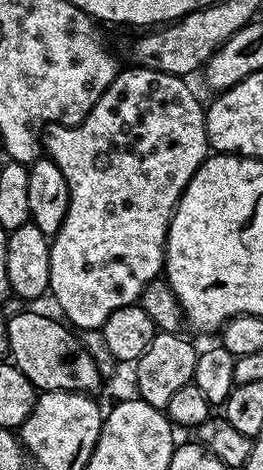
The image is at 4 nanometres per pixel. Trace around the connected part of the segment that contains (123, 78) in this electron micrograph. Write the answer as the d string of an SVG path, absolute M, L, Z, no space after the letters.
M128 65L125 71L117 70L110 89L102 93L98 105L81 123L73 127L49 123L44 128L43 150L62 169L70 189L70 205L62 229L50 239L48 289L53 296L56 294L63 318L81 332L103 328L110 313L133 306L149 281L161 274L164 244L168 242L168 226L176 202L210 154L204 120L206 107L196 100L188 82L187 78L165 71Z

